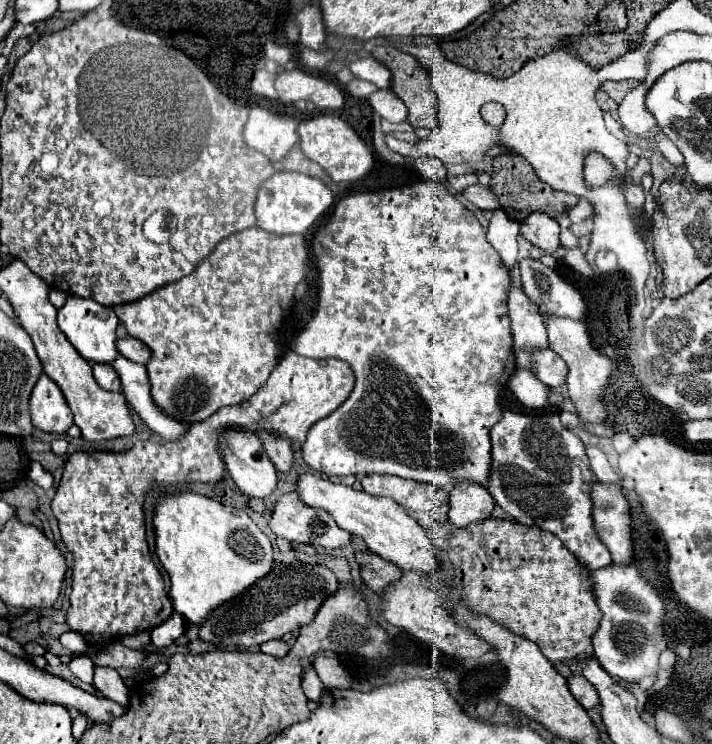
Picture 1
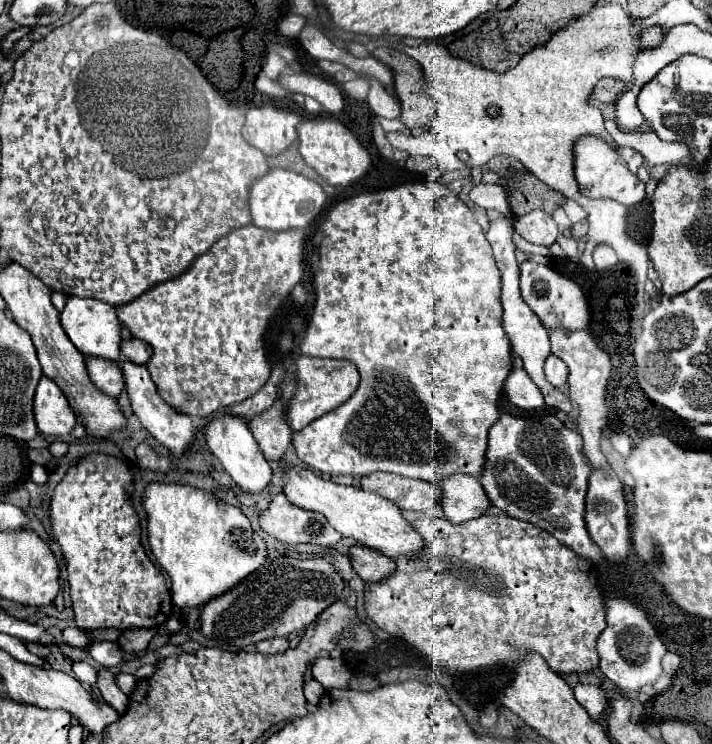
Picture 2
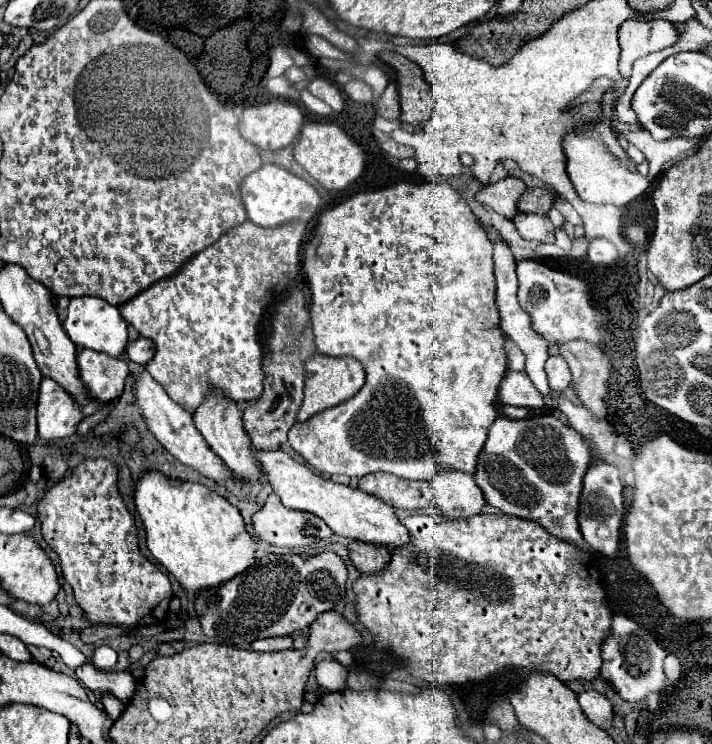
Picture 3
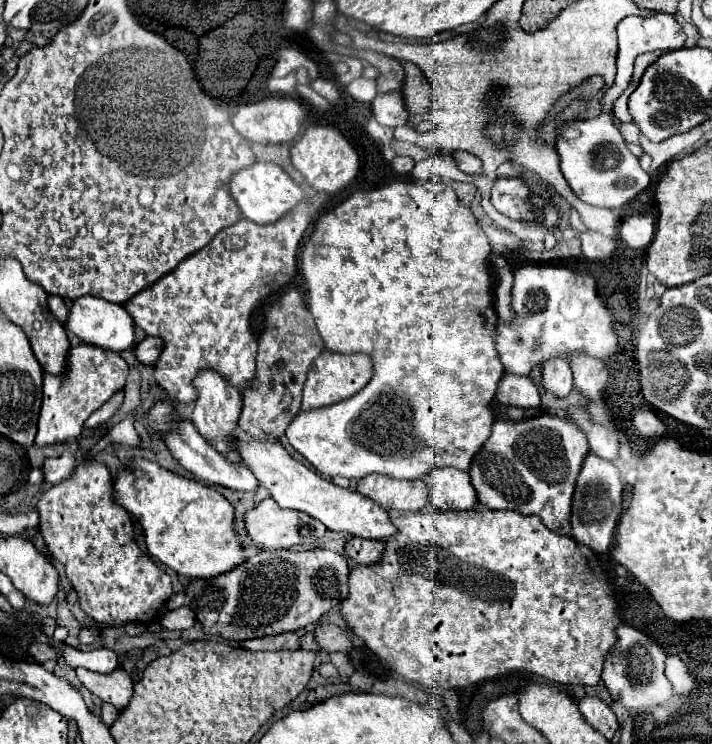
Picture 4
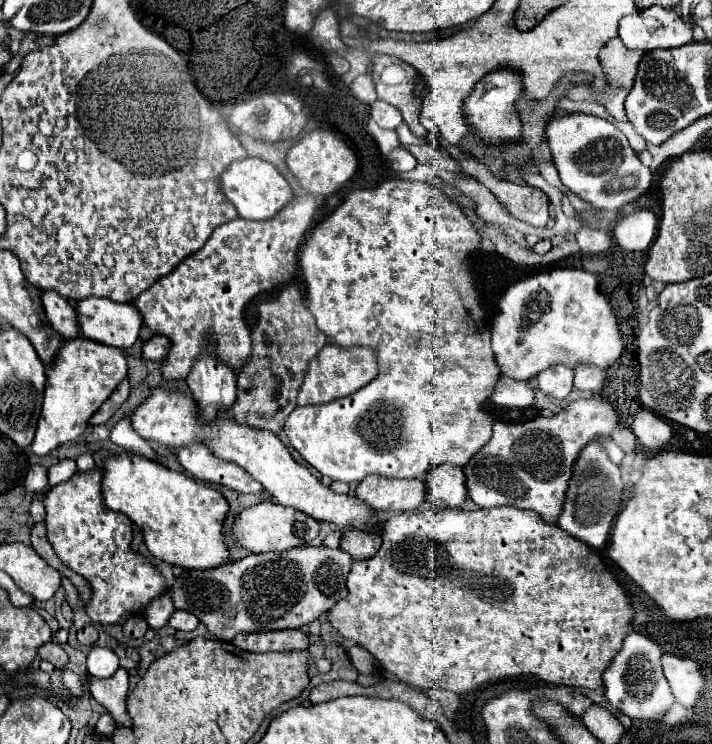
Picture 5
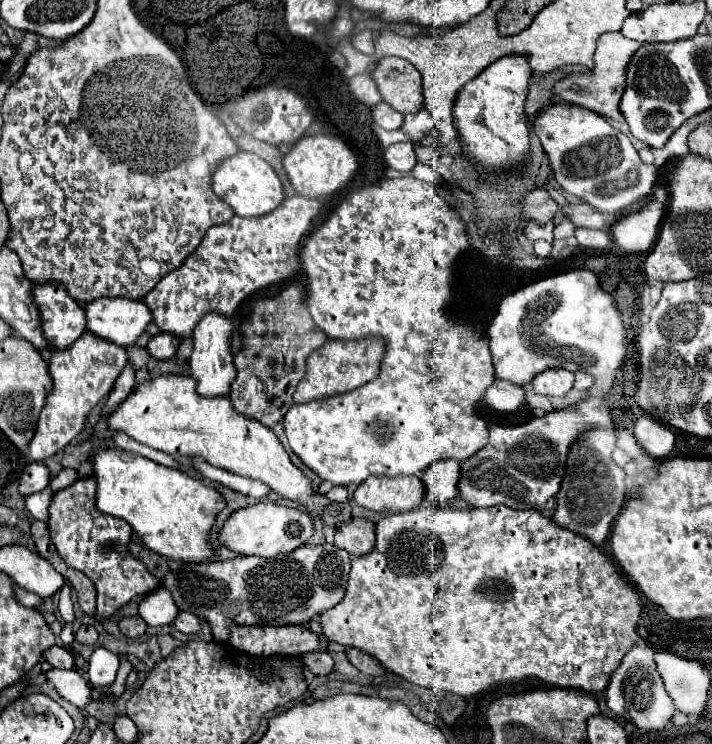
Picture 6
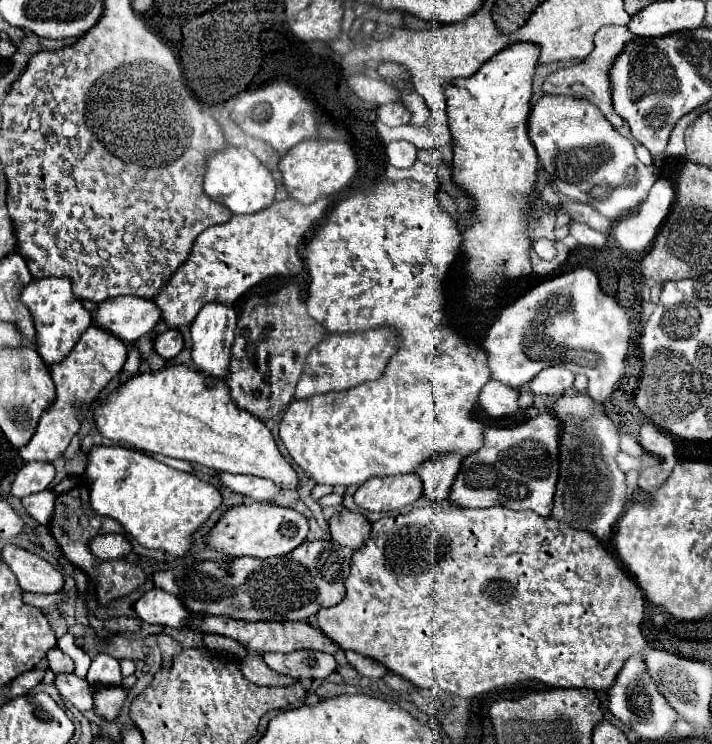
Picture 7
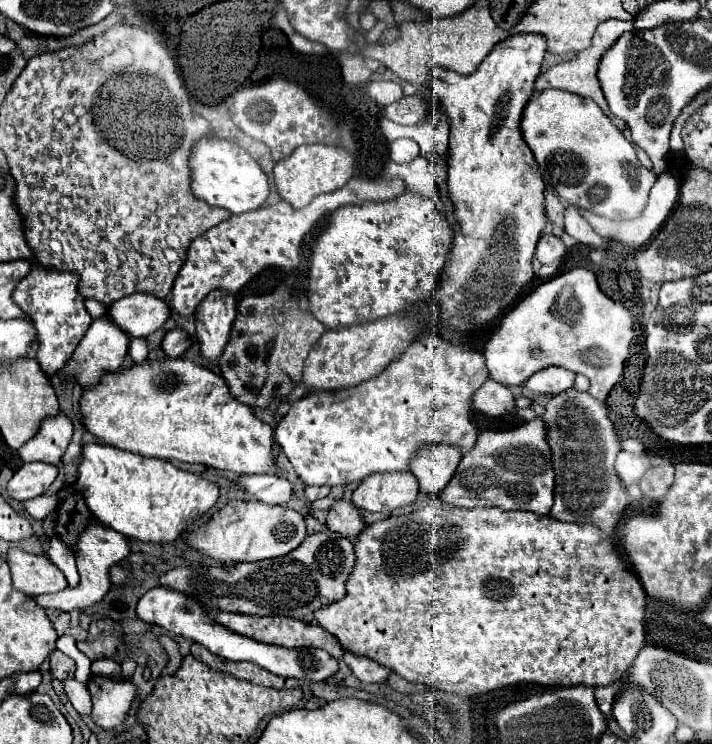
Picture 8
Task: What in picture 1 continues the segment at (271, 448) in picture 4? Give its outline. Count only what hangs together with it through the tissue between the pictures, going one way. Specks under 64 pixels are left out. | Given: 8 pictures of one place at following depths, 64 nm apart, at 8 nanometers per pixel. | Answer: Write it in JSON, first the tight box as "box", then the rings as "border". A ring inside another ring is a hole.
{"box":[296,474,440,576],"border":[[[302,474],[302,478],[298,478],[296,482],[296,492],[308,506],[324,508],[326,512],[330,512],[344,530],[364,538],[364,542],[374,554],[394,562],[398,568],[416,570],[426,576],[434,576],[438,572],[440,560],[434,552],[434,544],[428,536],[428,530],[418,524],[410,514],[406,514],[404,508],[392,498],[376,498],[350,486],[334,484],[314,474]]]}

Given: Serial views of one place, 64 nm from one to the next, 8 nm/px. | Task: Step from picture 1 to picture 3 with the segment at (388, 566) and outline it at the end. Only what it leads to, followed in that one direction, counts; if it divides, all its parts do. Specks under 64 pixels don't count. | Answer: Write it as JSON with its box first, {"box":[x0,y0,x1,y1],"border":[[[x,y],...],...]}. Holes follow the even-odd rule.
{"box":[348,542,390,574],"border":[[[352,542],[348,546],[348,554],[360,574],[376,574],[380,572],[380,568],[384,570],[390,562],[390,552],[386,548],[364,542]]]}

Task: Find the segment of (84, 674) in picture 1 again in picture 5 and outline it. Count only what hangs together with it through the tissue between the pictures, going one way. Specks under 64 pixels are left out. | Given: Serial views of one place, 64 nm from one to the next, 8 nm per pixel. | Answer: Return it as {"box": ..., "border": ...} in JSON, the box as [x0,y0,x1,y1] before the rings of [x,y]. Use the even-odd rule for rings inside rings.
{"box":[86,668,130,726],"border":[[[118,668],[110,678],[96,678],[86,674],[86,684],[91,696],[116,720],[116,724],[130,726],[130,718],[126,714],[126,696],[128,696],[128,676],[124,668]]]}

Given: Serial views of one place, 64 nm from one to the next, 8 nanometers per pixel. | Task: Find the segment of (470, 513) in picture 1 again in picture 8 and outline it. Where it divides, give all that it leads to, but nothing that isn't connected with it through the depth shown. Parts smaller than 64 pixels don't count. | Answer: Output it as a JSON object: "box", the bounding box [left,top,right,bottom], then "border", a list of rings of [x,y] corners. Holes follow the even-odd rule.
{"box":[410,448,462,498],"border":[[[420,448],[418,456],[414,456],[412,460],[410,470],[420,482],[420,492],[438,498],[454,476],[460,458],[462,452],[458,448]]]}

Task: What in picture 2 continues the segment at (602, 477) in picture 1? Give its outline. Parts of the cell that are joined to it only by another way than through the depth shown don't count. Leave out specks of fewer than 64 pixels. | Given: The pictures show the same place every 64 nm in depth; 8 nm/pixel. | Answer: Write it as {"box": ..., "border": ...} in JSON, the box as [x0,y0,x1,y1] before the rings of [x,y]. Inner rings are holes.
{"box":[550,328,612,470],"border":[[[562,328],[550,330],[550,342],[552,342],[552,354],[562,358],[566,366],[570,368],[568,374],[568,392],[572,404],[578,406],[578,426],[584,438],[584,452],[590,460],[592,470],[608,468],[606,456],[600,452],[600,428],[608,422],[608,408],[606,408],[606,384],[612,372],[610,356],[598,348],[594,338],[586,330],[574,330],[566,332]]]}

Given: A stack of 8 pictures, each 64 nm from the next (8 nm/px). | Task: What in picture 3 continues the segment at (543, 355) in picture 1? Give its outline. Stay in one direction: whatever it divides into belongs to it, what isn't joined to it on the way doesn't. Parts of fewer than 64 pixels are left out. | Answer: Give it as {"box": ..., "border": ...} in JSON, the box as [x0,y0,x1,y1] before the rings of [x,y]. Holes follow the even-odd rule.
{"box":[546,356,570,392],"border":[[[550,356],[546,360],[546,374],[548,374],[548,382],[550,388],[554,392],[562,392],[570,386],[570,372],[568,372],[568,364],[564,364],[562,356]]]}

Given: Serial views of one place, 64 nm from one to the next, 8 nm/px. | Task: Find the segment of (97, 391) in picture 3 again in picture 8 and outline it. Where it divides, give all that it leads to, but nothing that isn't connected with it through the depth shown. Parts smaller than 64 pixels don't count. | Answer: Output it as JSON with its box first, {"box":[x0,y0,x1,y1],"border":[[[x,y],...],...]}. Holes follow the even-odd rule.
{"box":[18,318,130,464],"border":[[[104,318],[94,320],[90,324],[90,328],[86,330],[84,338],[80,340],[80,344],[76,346],[70,360],[60,370],[60,378],[76,380],[80,384],[80,388],[84,388],[84,390],[96,386],[104,374],[116,372],[122,366],[126,352],[128,352],[128,342],[130,342],[128,336],[124,336],[124,332],[120,332],[120,328],[116,328],[116,324],[108,324],[108,320],[104,320]],[[58,412],[56,416],[48,416],[40,426],[38,434],[32,440],[28,440],[18,450],[18,454],[24,462],[58,464],[70,444],[72,432],[74,432],[74,424],[64,412]]]}

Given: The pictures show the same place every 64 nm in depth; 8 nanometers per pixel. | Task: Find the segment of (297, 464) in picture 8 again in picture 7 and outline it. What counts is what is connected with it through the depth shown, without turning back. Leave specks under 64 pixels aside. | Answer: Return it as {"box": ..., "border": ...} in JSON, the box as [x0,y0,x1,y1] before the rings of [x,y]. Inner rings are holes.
{"box":[280,180,490,486],"border":[[[396,180],[396,182],[380,182],[374,188],[356,192],[348,198],[344,198],[324,220],[324,224],[320,226],[320,230],[314,234],[314,238],[308,242],[306,248],[306,266],[308,266],[308,274],[310,274],[310,288],[308,288],[308,298],[306,298],[306,308],[308,314],[322,324],[328,332],[364,332],[364,330],[372,330],[372,328],[392,328],[396,332],[398,338],[398,348],[394,352],[394,356],[388,360],[388,366],[384,370],[384,374],[374,380],[374,382],[364,382],[352,390],[344,390],[344,392],[332,392],[332,394],[324,394],[324,396],[314,396],[308,400],[294,400],[280,424],[280,436],[282,442],[286,444],[286,450],[290,452],[290,456],[294,458],[294,462],[308,472],[308,476],[318,482],[318,484],[332,484],[332,486],[350,486],[350,484],[362,484],[372,476],[396,476],[396,474],[410,474],[414,472],[420,464],[424,464],[430,458],[442,456],[442,454],[460,454],[462,458],[470,456],[472,452],[476,452],[482,444],[484,444],[484,424],[480,420],[476,420],[472,416],[472,410],[478,402],[478,394],[484,388],[484,384],[490,380],[490,368],[488,368],[488,360],[486,360],[486,352],[480,344],[458,333],[452,329],[449,322],[446,321],[447,314],[445,310],[446,303],[446,272],[450,268],[450,264],[454,262],[458,248],[462,246],[460,242],[460,230],[456,220],[442,208],[440,200],[436,198],[436,194],[432,194],[424,184],[414,182],[414,180]]]}

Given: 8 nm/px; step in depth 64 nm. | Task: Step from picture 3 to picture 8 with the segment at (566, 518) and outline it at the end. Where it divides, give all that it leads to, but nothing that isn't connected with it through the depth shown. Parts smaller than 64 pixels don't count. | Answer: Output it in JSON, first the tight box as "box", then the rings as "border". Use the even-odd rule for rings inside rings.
{"box":[440,416,554,516],"border":[[[540,416],[510,428],[510,430],[482,430],[478,442],[468,450],[456,476],[440,500],[458,508],[504,508],[504,510],[530,510],[540,516],[550,514],[554,496],[554,468],[552,450],[548,446],[548,432]]]}

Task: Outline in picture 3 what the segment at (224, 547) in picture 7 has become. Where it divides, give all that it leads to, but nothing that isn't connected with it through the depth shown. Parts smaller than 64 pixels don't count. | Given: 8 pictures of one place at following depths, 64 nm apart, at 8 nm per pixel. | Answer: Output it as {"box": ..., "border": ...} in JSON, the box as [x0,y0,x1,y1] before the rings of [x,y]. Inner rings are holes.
{"box":[252,494,334,548],"border":[[[276,494],[268,496],[266,504],[252,516],[252,524],[254,524],[256,536],[260,540],[266,540],[266,542],[270,542],[274,546],[284,546],[284,548],[318,544],[318,542],[324,542],[324,540],[328,540],[328,538],[334,536],[334,532],[328,528],[328,524],[322,518],[318,518],[318,516],[310,514],[310,512],[286,508]]]}

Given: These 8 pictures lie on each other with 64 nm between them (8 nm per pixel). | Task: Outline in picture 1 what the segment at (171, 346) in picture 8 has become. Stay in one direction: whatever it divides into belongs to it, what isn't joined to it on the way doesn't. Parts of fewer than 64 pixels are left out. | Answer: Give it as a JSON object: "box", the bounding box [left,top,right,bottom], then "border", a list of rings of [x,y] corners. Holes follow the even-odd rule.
{"box":[116,336,150,364],"border":[[[126,336],[126,338],[118,340],[116,346],[118,346],[118,352],[124,358],[128,358],[128,360],[132,360],[136,364],[146,364],[150,360],[150,348],[144,342],[140,342],[138,338]]]}

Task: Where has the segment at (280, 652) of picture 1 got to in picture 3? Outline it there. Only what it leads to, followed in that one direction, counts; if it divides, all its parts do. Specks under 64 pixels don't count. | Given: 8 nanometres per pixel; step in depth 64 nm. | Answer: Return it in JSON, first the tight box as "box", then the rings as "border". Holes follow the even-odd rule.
{"box":[252,636,294,652],"border":[[[282,636],[282,638],[262,638],[262,640],[254,640],[252,642],[252,650],[260,650],[260,652],[280,652],[280,650],[288,650],[292,648],[294,640],[290,636]]]}

